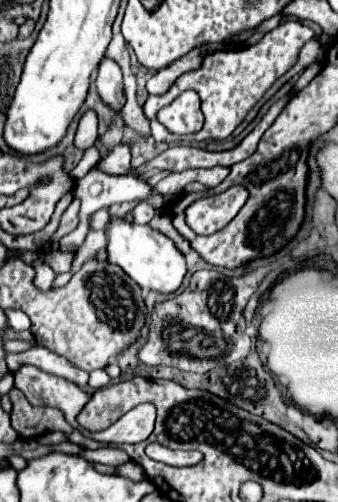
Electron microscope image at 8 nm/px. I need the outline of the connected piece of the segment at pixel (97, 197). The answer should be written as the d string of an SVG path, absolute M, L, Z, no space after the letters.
M92 167L82 179L78 179L74 183L74 197L78 197L82 201L82 209L80 209L80 225L68 233L66 237L62 237L60 245L76 245L80 247L82 245L82 213L94 213L102 207L110 207L112 203L120 203L120 201L128 201L128 197L142 197L142 199L148 199L154 203L156 209L160 209L164 205L164 197L162 195L154 195L152 193L152 187L148 183L144 183L142 179L136 179L132 175L106 175L102 171L98 171L98 167Z

